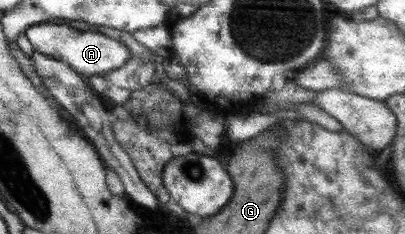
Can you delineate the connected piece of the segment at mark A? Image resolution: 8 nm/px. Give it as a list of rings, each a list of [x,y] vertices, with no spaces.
[[[44,23],[44,25],[30,27],[25,34],[35,51],[40,51],[48,57],[54,57],[56,61],[68,63],[72,69],[76,70],[76,73],[83,77],[100,76],[107,74],[110,70],[118,70],[133,57],[130,50],[121,41],[114,40],[100,32],[78,31],[78,29],[72,29],[66,25]]]

